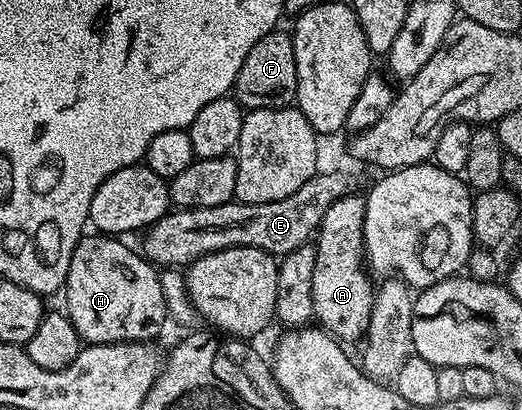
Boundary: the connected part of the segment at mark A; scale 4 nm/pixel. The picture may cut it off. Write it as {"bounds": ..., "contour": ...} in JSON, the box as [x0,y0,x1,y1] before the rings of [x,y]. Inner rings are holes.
{"bounds":[314,195,374,343],"contour":[[[349,195],[335,201],[320,220],[320,228],[314,237],[315,320],[341,343],[359,342],[368,332],[374,296],[374,281],[364,260],[366,203],[363,196],[356,196]]]}

